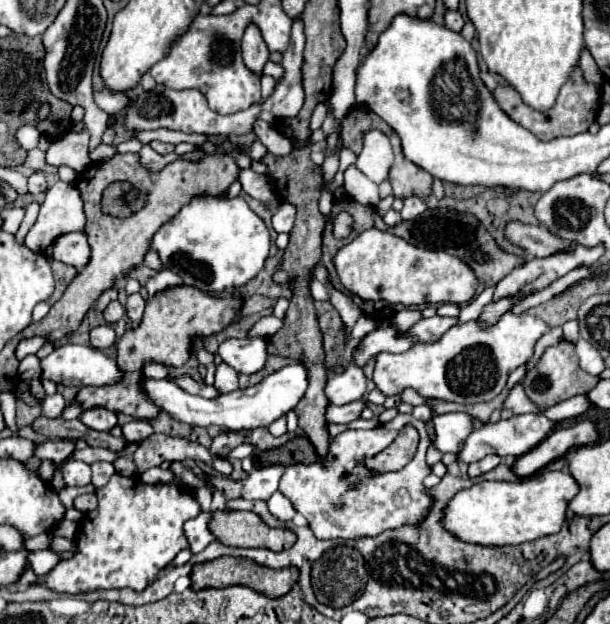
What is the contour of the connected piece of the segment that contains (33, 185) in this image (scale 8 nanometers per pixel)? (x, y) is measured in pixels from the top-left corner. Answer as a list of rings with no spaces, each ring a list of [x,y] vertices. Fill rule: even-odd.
[[[34,172],[34,174],[28,178],[28,190],[30,190],[30,194],[34,194],[34,196],[46,192],[46,180],[44,180],[44,174],[42,174],[42,172]]]

